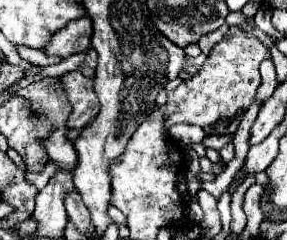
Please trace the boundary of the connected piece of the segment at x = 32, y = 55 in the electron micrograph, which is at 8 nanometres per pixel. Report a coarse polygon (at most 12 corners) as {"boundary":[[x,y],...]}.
{"boundary":[[16,47],[24,61],[40,67],[54,65],[60,57],[46,57],[42,49]]}

